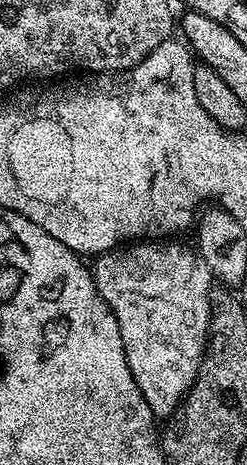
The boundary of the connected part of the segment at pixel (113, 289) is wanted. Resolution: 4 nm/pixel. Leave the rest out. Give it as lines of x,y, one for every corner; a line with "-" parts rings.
135,241
103,252
93,263
97,293
101,293
113,317
117,317
117,329
121,329
121,345
125,345
129,373
133,373
141,397
145,397
156,417
171,417
180,410
188,391
201,374
211,334
211,270
194,246
175,242
179,241

